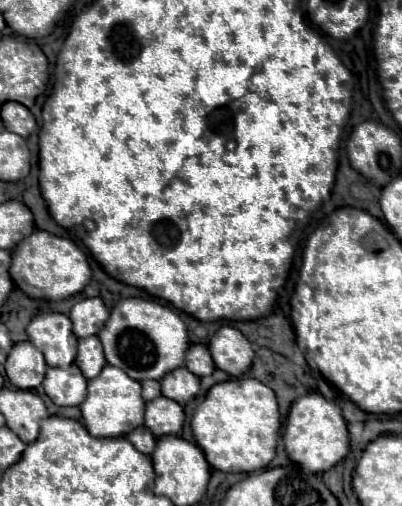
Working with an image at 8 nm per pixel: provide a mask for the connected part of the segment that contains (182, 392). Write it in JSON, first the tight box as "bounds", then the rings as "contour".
{"bounds":[161,366,199,406],"contour":[[[181,366],[169,372],[161,380],[161,392],[163,396],[185,406],[189,400],[193,400],[199,394],[199,378],[193,372],[189,372],[185,366]]]}

